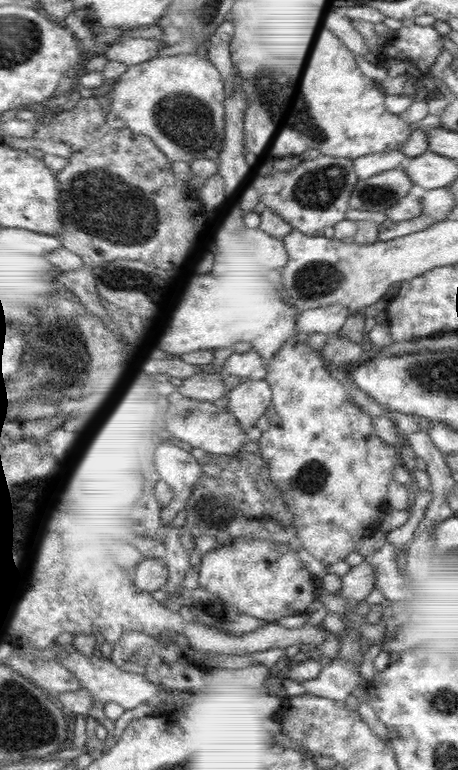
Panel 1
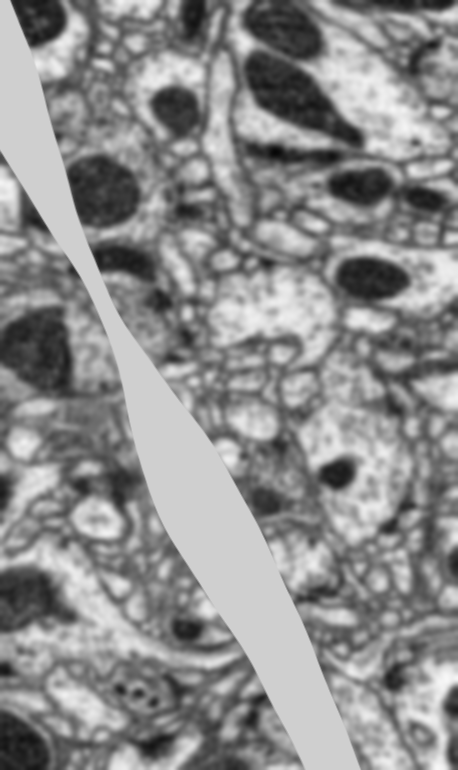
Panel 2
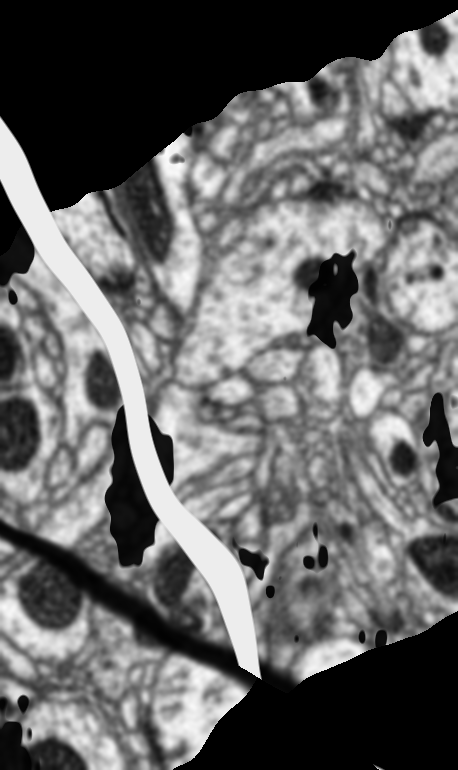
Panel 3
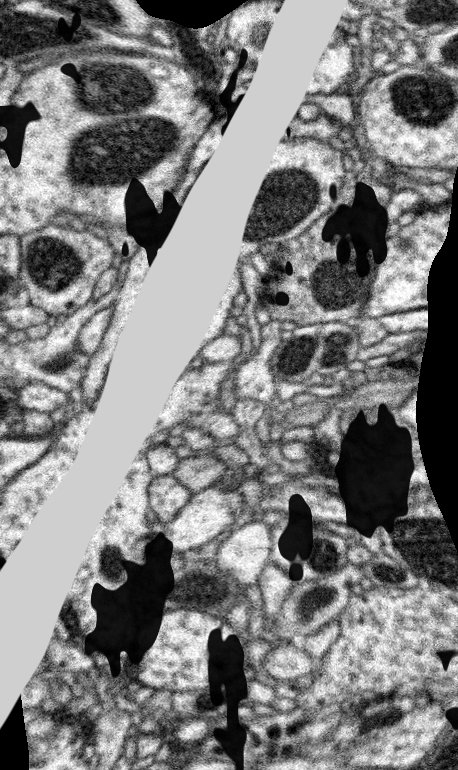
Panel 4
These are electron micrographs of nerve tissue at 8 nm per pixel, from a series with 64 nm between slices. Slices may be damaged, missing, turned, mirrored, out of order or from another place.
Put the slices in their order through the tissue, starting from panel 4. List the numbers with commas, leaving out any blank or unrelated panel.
4, 3, 1, 2

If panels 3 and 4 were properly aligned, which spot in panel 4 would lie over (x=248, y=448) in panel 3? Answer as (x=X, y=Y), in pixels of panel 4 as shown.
(x=235, y=423)

